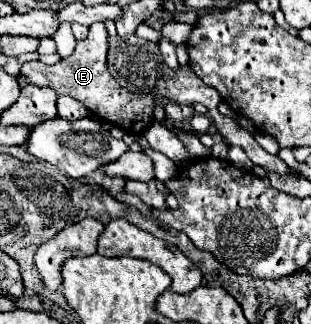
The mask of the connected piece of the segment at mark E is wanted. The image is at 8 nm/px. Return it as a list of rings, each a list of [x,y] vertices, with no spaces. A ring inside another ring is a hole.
[[[94,23],[90,27],[90,33],[86,39],[78,41],[74,53],[70,57],[64,57],[60,63],[48,67],[42,61],[28,61],[20,69],[20,77],[24,77],[28,83],[38,87],[50,87],[58,95],[70,95],[78,101],[82,101],[92,115],[96,115],[102,121],[110,121],[124,131],[138,135],[142,133],[154,119],[154,95],[136,95],[120,85],[110,77],[108,65],[108,31],[104,23]]]

